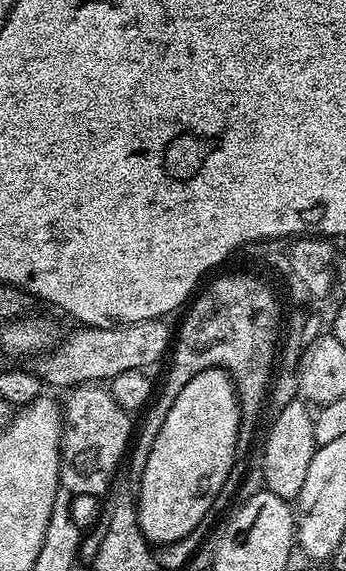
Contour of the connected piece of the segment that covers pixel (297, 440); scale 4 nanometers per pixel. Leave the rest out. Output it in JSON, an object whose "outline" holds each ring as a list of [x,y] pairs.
{"outline":[[[301,399],[290,400],[287,404],[281,405],[277,411],[270,429],[266,432],[266,445],[263,446],[260,455],[265,491],[293,501],[304,487],[304,477],[312,463],[314,449],[319,445],[314,437],[314,418],[311,409]]]}

